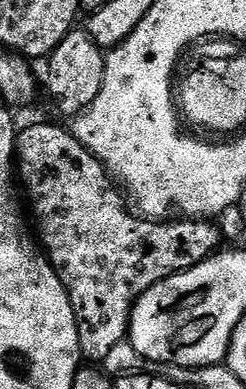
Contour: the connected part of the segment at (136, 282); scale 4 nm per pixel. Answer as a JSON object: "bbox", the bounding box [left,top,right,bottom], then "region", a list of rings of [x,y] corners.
{"bbox":[16,123,223,365],"region":[[[34,123],[17,132],[16,171],[21,186],[22,183],[26,186],[26,195],[34,210],[34,223],[38,226],[37,242],[70,298],[76,317],[81,358],[87,364],[101,365],[115,345],[127,342],[130,314],[134,312],[138,298],[152,289],[152,285],[200,265],[223,246],[222,235],[214,228],[213,222],[183,218],[151,221],[139,217],[128,206],[106,164],[101,163],[67,128],[65,131],[54,123]]]}

